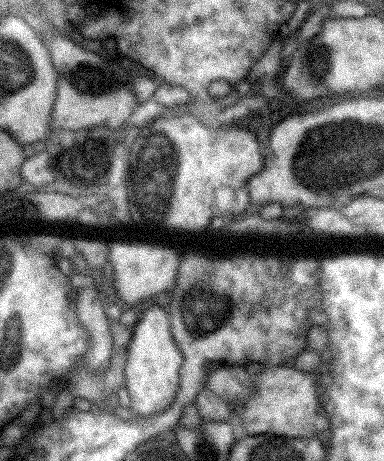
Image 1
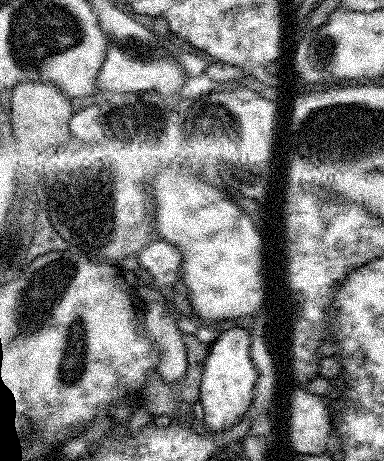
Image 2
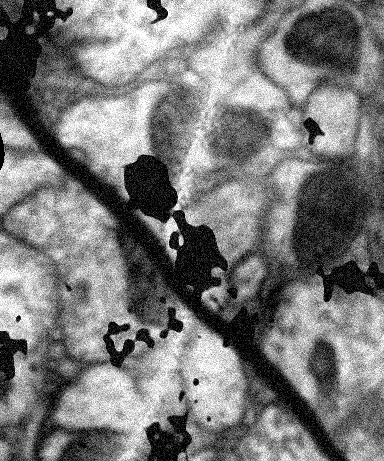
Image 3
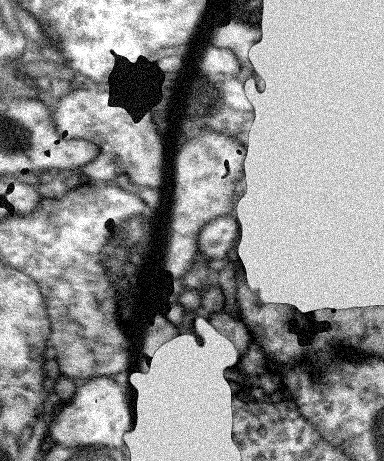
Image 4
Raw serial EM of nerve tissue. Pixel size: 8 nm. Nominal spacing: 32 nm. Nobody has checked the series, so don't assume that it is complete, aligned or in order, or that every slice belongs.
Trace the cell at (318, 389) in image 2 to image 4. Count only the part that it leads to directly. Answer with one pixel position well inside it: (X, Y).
(64, 389)

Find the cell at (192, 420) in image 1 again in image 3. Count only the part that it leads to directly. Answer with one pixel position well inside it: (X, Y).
(173, 408)

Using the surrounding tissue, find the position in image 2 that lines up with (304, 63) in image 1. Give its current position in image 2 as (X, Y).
(309, 51)

